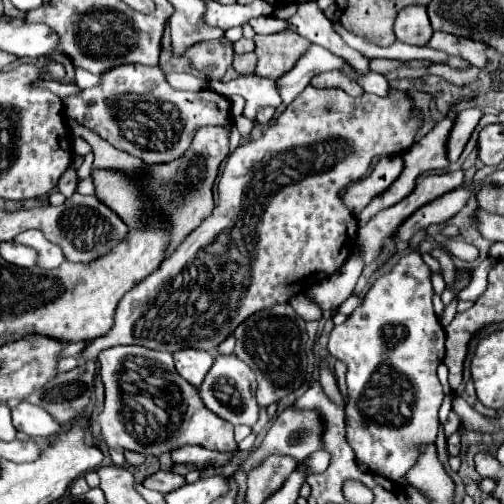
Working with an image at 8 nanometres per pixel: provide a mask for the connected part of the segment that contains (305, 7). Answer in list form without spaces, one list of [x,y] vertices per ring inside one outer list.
[[[317,1],[299,3],[297,5],[297,13],[291,19],[287,19],[287,23],[289,23],[289,29],[299,33],[301,37],[305,37],[311,43],[321,45],[321,47],[329,49],[333,55],[341,57],[359,75],[365,75],[365,73],[371,71],[369,69],[369,59],[365,59],[359,51],[347,47],[343,43],[343,39],[331,29],[331,23],[327,21],[327,17],[317,7]]]

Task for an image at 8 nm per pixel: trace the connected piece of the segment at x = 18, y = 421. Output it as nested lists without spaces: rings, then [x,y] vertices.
[[[21,401],[11,409],[11,421],[13,427],[27,437],[53,437],[59,433],[59,423],[53,421],[45,409],[37,409],[37,405],[27,401]]]

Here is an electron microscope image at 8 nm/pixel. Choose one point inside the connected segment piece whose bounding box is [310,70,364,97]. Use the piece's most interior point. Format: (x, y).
(334, 79)

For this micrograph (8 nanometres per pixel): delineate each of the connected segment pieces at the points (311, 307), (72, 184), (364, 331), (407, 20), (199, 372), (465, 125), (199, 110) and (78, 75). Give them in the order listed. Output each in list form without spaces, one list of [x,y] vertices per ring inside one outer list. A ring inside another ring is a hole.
[[[299,293],[299,295],[295,295],[295,297],[291,297],[289,299],[289,305],[297,311],[297,315],[301,317],[301,319],[305,319],[305,321],[317,321],[317,319],[321,319],[321,309],[319,309],[319,305],[315,305],[311,299],[307,299],[305,297],[305,293]]]
[[[67,169],[65,175],[59,179],[57,189],[59,189],[65,197],[71,197],[71,195],[77,191],[77,183],[79,183],[79,179],[77,179],[75,169]]]
[[[409,251],[405,253],[397,265],[393,267],[391,273],[379,277],[375,281],[375,285],[369,289],[369,293],[365,295],[365,303],[353,311],[353,315],[343,323],[343,325],[337,325],[333,331],[331,331],[331,337],[329,337],[329,355],[335,357],[337,361],[343,361],[347,365],[347,393],[349,393],[349,401],[345,405],[345,423],[347,423],[347,441],[355,453],[355,461],[359,463],[365,463],[369,465],[369,469],[389,481],[397,481],[399,477],[403,477],[411,467],[413,463],[417,463],[417,449],[423,445],[423,443],[435,443],[437,441],[437,429],[439,429],[439,407],[443,403],[443,387],[437,379],[437,367],[441,365],[443,357],[445,357],[445,329],[441,327],[435,311],[433,311],[433,303],[431,303],[431,297],[433,297],[433,287],[429,287],[431,281],[429,281],[429,267],[423,263],[421,255],[417,251]]]
[[[405,7],[397,15],[393,29],[395,29],[397,41],[409,43],[409,45],[427,45],[433,35],[425,7]]]
[[[181,349],[173,357],[175,357],[177,373],[195,387],[201,385],[201,381],[205,379],[205,373],[209,373],[213,365],[213,355],[199,349]]]
[[[469,107],[465,111],[461,111],[461,115],[455,119],[455,125],[451,129],[449,141],[447,141],[447,149],[449,149],[449,161],[457,161],[459,155],[463,153],[473,129],[477,127],[479,119],[483,117],[483,111],[479,107]]]
[[[119,65],[107,71],[101,77],[99,87],[85,89],[75,97],[65,99],[65,115],[87,129],[93,129],[93,133],[103,141],[109,141],[113,147],[141,157],[147,165],[183,157],[201,127],[219,125],[227,131],[233,129],[231,103],[227,97],[213,89],[177,91],[167,83],[159,67],[147,65]],[[155,131],[163,143],[155,141]]]
[[[74,67],[75,68],[75,78],[76,84],[80,88],[91,88],[99,84],[100,77],[85,71],[84,69]]]

